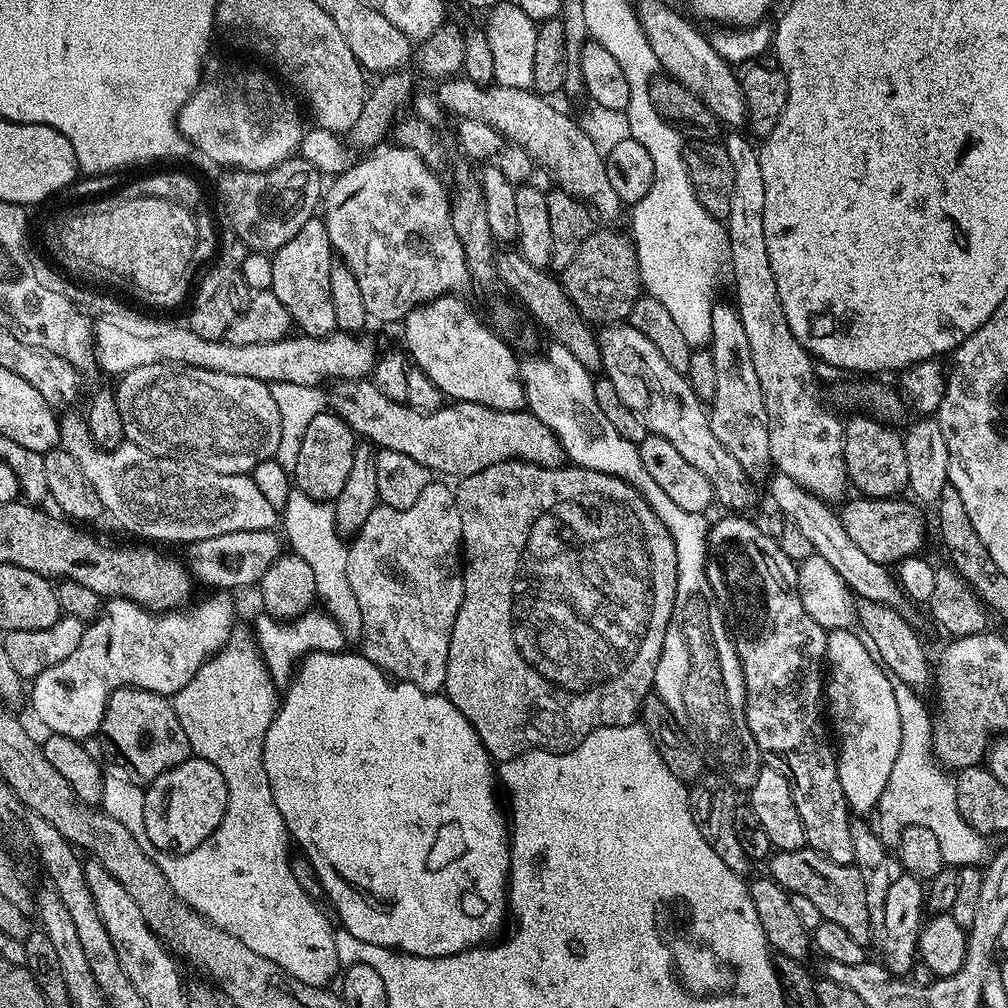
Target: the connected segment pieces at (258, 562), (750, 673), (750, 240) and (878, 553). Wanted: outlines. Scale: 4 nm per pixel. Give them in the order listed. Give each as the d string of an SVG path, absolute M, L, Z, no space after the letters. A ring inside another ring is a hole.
M234 530L234 534L218 534L214 538L195 540L183 549L182 563L193 581L209 584L212 590L233 590L259 585L262 574L282 554L282 540L272 530Z
M724 514L717 524L715 521L709 527L708 565L704 568L713 597L731 625L732 639L736 641L736 653L746 688L746 722L750 726L750 734L754 734L761 761L767 767L778 770L786 782L790 782L790 794L794 798L794 806L798 806L798 818L802 818L802 826L806 830L807 847L819 852L830 862L850 864L854 858L850 826L854 822L850 817L846 794L842 794L842 782L838 782L838 752L822 707L826 683L826 672L822 665L826 660L828 632L818 626L818 622L806 614L806 606L802 606L796 577L797 561L786 558L786 554L778 550L778 542L774 542L774 538L761 525L759 528L746 517L744 514Z
M736 130L727 134L729 136L723 137L722 143L726 154L730 154L730 166L734 166L734 191L730 193L730 214L726 218L728 256L730 268L732 264L732 276L736 279L734 307L740 313L742 327L746 330L747 341L750 342L750 355L761 383L766 414L769 415L769 458L776 472L794 478L800 486L810 490L818 499L829 502L837 502L836 500L840 499L843 501L849 495L847 492L850 492L848 471L844 465L844 425L841 417L836 417L820 401L820 392L816 389L816 372L812 369L813 357L800 345L798 338L790 334L786 314L782 314L782 302L778 302L778 286L774 286L774 270L770 270L770 258L766 254L766 232L762 230L762 210L766 204L766 196L762 186L760 153L757 145L752 145L753 141L747 135Z
M860 496L855 499L849 499L843 505L845 508L839 509L840 521L846 534L850 534L851 540L868 557L874 558L874 562L892 566L906 559L907 556L925 551L924 539L928 536L928 524L924 521L924 512L920 509L923 507L919 503L911 499L904 500L905 498L874 500L870 496Z

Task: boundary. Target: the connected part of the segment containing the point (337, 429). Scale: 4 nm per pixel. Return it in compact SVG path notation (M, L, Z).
M331 410L320 412L316 418L311 419L306 432L302 434L301 450L298 451L298 462L294 471L295 487L312 499L335 501L342 486L346 484L350 466L354 464L357 443L356 433L342 417Z

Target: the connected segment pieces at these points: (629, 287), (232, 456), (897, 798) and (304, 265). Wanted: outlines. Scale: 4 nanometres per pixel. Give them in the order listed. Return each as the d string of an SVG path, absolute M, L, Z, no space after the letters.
M611 227L593 230L580 244L570 266L562 269L562 283L576 309L596 326L627 321L634 302L642 295L636 246L627 235L611 232Z
M151 364L123 373L114 387L118 414L122 418L124 439L155 456L187 460L218 474L251 473L258 462L275 457L279 444L277 403L269 385L258 378L242 378L238 374L192 368L189 364Z
M902 719L902 746L882 798L875 809L874 827L885 848L895 849L898 838L906 826L926 826L938 838L945 865L957 869L980 866L989 859L989 837L974 830L958 810L958 794L953 773L936 759L932 751L932 720Z
M313 218L272 256L273 282L271 292L286 306L293 325L306 336L330 336L337 331L334 302L330 298L330 270L334 253L330 234L323 219Z

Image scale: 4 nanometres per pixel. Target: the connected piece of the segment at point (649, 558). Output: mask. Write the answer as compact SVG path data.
M507 460L498 462L494 466L486 466L486 470L478 470L478 474L470 474L455 485L454 491L458 502L458 514L462 518L462 567L464 570L464 601L454 618L454 626L450 634L450 654L446 662L446 678L442 689L443 695L448 697L462 714L474 726L482 746L487 750L493 761L503 762L514 758L523 752L531 752L534 748L543 748L545 752L567 752L581 744L595 728L609 728L610 726L626 726L639 717L642 702L649 696L654 688L654 674L658 670L658 658L662 654L662 642L666 638L666 626L670 622L670 614L674 610L674 594L678 582L678 554L674 554L674 538L670 538L670 530L662 524L662 518L654 514L648 503L640 497L640 491L630 486L622 478L611 476L598 470L577 468L575 466L557 466L547 468L542 464L531 464L526 460Z

